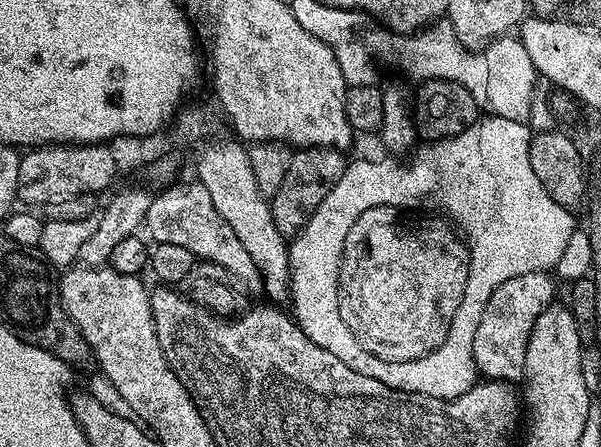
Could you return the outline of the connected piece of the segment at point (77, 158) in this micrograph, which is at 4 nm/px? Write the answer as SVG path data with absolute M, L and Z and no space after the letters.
M108 145L39 146L21 154L17 198L25 201L26 207L44 208L47 204L55 204L55 200L71 200L71 196L100 195L101 190L107 189L112 184L113 177L117 178L118 174Z

